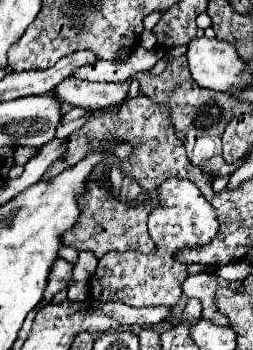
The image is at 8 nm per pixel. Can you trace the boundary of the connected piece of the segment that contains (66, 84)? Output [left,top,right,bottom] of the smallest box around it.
[52,77,128,109]

